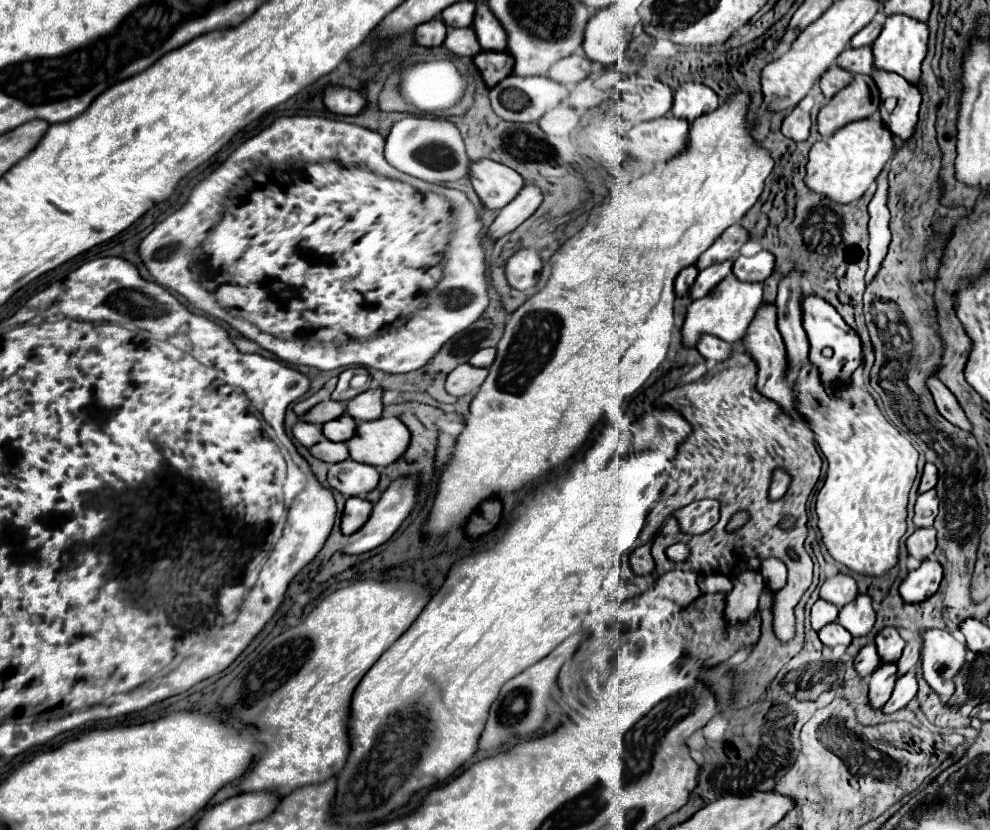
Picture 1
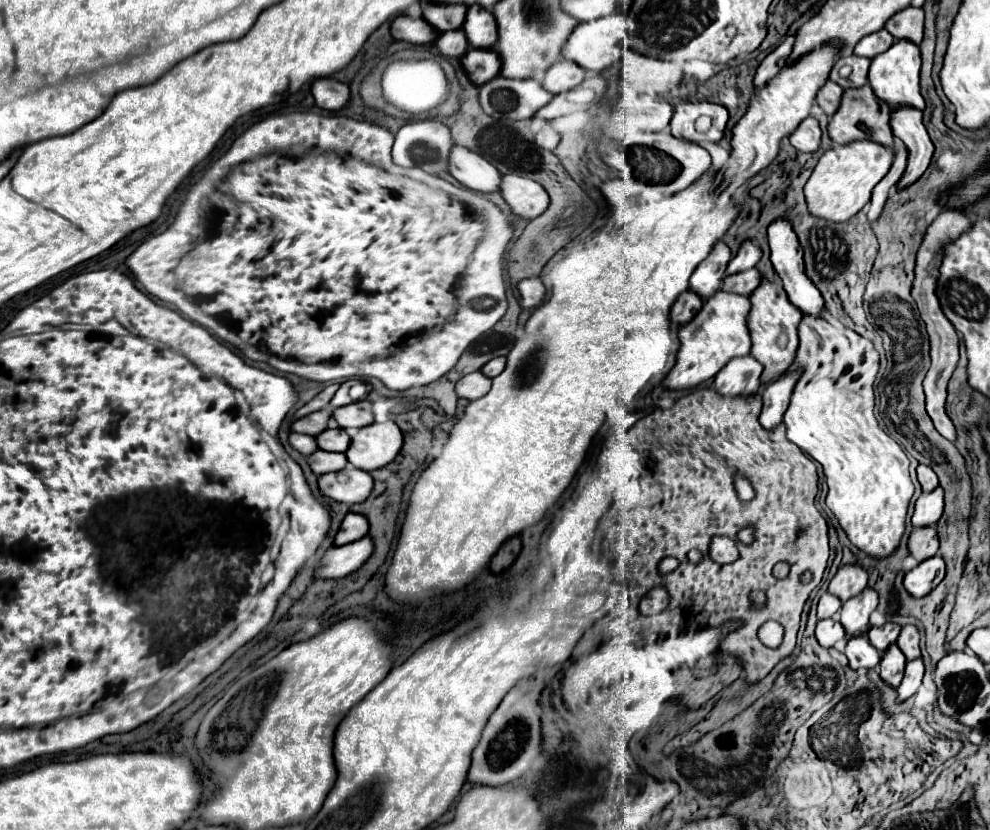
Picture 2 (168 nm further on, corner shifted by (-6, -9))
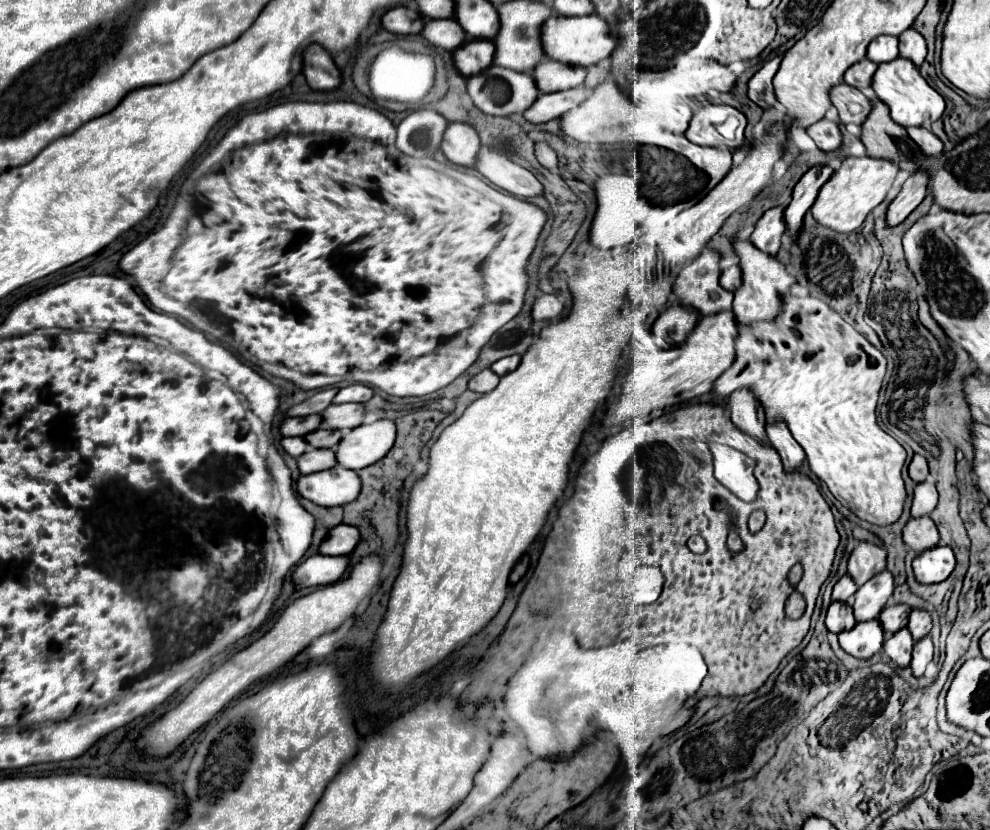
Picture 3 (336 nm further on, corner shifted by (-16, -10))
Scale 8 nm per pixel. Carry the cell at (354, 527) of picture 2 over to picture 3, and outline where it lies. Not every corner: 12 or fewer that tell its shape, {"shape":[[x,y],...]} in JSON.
{"shape":[[356,526],[330,530],[320,554],[350,554],[360,542]]}

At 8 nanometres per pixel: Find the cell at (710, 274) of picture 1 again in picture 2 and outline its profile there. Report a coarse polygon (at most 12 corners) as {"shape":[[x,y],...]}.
{"shape":[[754,239],[742,241],[726,273],[752,269],[762,257]]}

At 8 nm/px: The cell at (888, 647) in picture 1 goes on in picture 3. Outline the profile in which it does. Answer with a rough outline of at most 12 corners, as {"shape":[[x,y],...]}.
{"shape":[[890,604],[880,612],[888,636],[906,628],[910,608]]}

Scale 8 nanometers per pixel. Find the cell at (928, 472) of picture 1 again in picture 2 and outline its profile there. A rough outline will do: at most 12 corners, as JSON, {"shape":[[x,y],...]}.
{"shape":[[926,465],[916,467],[922,491],[934,491],[938,487],[936,473]]}

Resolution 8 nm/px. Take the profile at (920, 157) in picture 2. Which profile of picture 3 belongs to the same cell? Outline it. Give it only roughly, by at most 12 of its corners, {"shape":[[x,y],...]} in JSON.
{"shape":[[928,172],[910,174],[888,206],[890,226],[924,200]]}

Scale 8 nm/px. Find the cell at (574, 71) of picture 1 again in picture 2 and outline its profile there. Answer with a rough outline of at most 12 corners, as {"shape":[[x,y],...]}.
{"shape":[[568,59],[546,71],[542,87],[556,95],[582,83],[584,69]]}

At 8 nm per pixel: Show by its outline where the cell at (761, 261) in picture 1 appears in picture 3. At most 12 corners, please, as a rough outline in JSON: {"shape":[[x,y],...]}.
{"shape":[[740,266],[724,270],[720,284],[736,292],[742,286]]}

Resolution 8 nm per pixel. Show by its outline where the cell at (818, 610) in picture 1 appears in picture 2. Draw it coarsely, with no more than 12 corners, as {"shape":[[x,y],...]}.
{"shape":[[824,593],[818,601],[818,619],[836,617],[842,601]]}

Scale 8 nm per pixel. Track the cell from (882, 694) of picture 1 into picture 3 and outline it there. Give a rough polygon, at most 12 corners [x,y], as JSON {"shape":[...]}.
{"shape":[[908,628],[884,640],[884,652],[900,668],[910,666],[912,636]]}

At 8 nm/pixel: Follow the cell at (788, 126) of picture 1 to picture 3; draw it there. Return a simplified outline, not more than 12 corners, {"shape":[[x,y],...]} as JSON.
{"shape":[[826,118],[806,128],[820,150],[836,150],[842,134]]}

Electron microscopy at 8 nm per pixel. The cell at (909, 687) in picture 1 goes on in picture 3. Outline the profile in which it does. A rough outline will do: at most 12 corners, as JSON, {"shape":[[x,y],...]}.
{"shape":[[930,636],[914,644],[912,674],[924,676],[926,666],[932,662]]}

